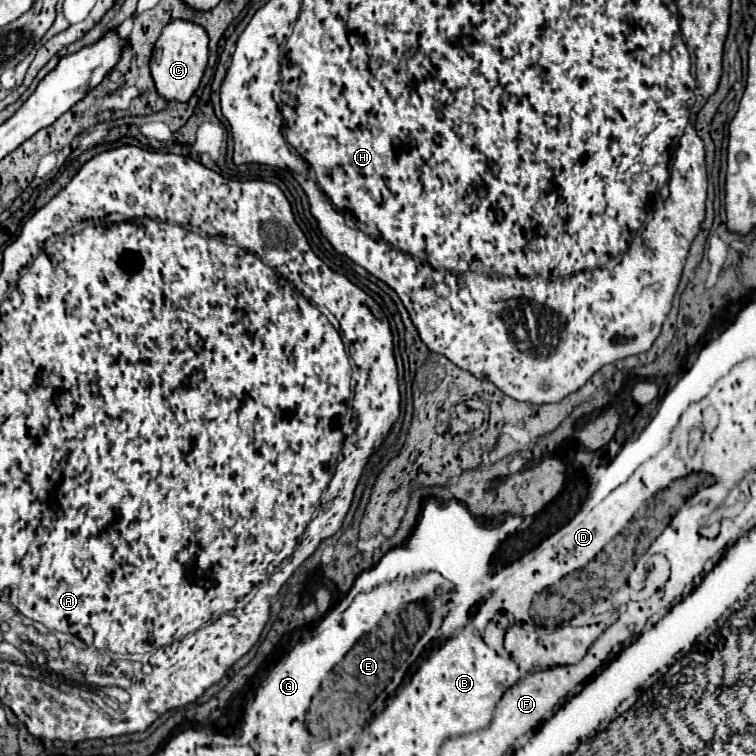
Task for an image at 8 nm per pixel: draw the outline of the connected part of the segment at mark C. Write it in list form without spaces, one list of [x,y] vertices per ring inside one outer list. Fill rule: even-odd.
[[[173,20],[163,28],[163,32],[155,44],[153,58],[151,58],[151,74],[153,74],[157,92],[165,100],[187,102],[193,96],[193,92],[199,88],[201,76],[207,66],[207,58],[209,58],[207,44],[209,44],[207,30],[195,22]]]

